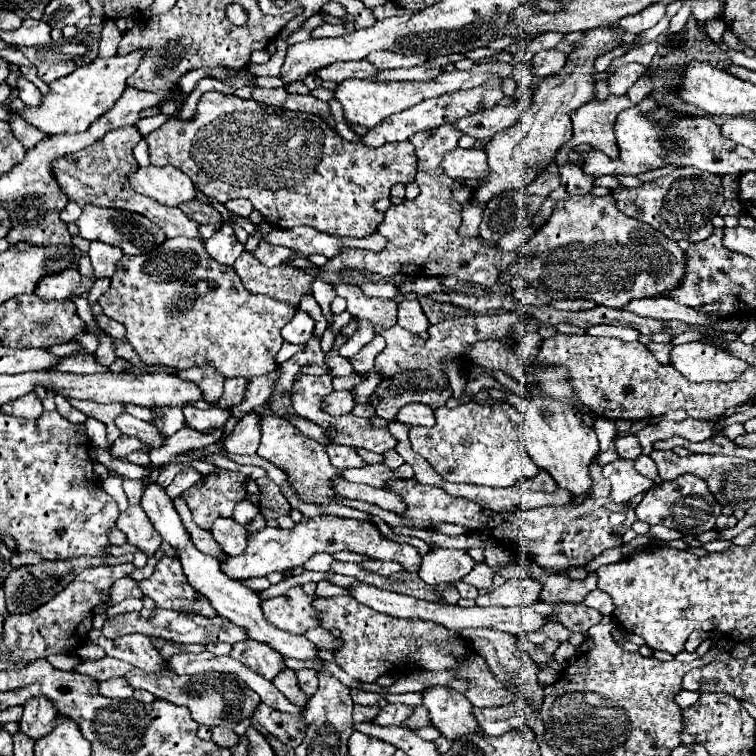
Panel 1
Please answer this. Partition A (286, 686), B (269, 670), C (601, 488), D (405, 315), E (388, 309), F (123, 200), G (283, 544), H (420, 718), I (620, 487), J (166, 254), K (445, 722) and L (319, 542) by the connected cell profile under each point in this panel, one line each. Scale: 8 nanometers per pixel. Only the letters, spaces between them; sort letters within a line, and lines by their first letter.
A
B
C
D
E
F
G L
H
I
J
K

